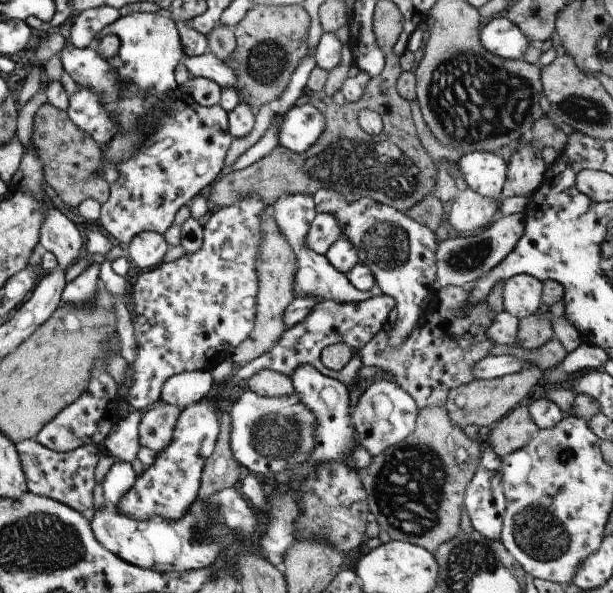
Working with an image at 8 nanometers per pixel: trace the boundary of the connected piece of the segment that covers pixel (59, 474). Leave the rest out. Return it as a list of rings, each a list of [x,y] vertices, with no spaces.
[[[29,438],[16,444],[16,448],[18,449],[18,456],[22,463],[29,492],[60,501],[81,513],[89,521],[95,517],[96,510],[93,506],[93,489],[95,489],[96,484],[95,468],[98,466],[100,456],[102,454],[108,455],[103,445],[87,444],[68,452],[58,452],[41,445],[34,438]]]

